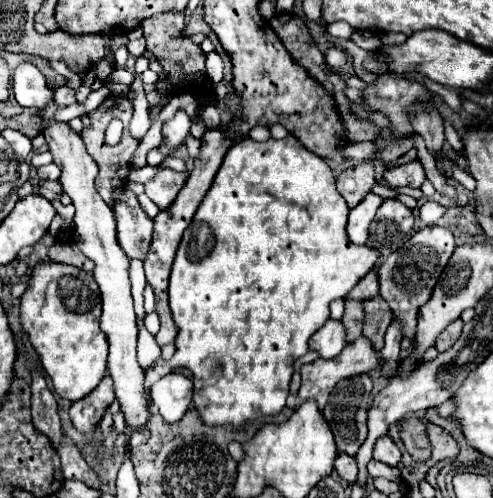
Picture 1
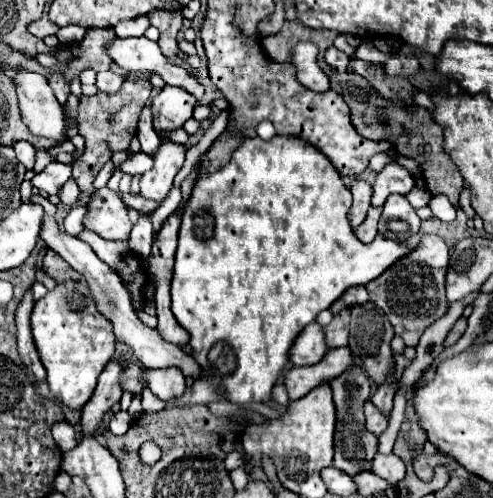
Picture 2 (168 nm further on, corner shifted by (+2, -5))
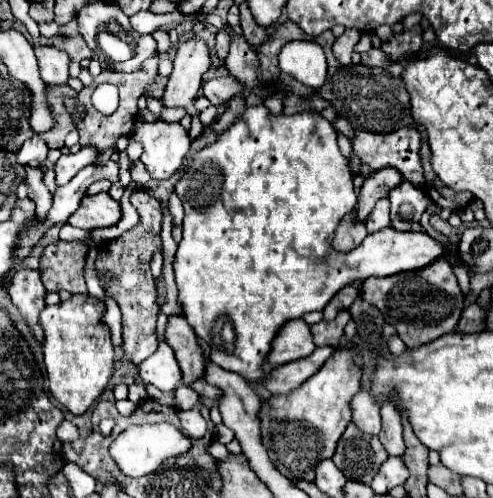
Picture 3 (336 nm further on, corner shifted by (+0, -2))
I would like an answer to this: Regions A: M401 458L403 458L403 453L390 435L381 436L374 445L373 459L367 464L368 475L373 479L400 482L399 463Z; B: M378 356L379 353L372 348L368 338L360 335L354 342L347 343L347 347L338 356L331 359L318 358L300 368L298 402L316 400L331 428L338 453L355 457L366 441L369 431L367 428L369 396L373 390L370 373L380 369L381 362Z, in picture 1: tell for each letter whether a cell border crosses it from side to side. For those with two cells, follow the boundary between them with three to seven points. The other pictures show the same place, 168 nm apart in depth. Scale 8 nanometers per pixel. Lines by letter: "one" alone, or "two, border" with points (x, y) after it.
A: two, border (373, 459), (386, 463), (398, 467)
B: two, border (369, 373), (358, 373), (343, 378), (331, 390), (322, 410)

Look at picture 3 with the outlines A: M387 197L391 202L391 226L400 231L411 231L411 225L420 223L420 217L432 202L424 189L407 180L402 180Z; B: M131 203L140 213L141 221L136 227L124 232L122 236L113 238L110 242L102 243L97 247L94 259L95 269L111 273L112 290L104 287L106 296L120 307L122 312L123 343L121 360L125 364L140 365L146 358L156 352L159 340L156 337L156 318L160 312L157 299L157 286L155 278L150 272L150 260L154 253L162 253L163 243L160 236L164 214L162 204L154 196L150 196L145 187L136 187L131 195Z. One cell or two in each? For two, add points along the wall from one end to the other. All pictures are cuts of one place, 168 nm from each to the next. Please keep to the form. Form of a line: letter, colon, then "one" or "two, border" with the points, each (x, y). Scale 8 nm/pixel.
A: one
B: one

